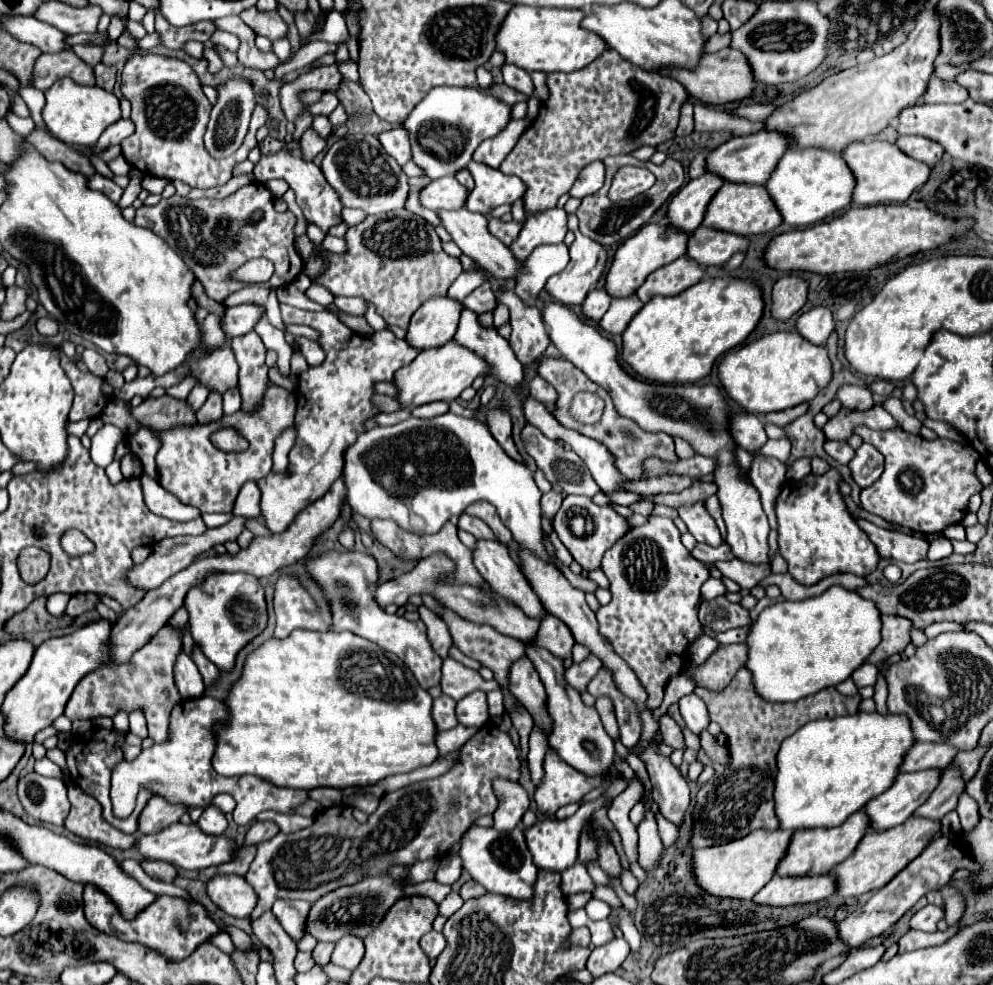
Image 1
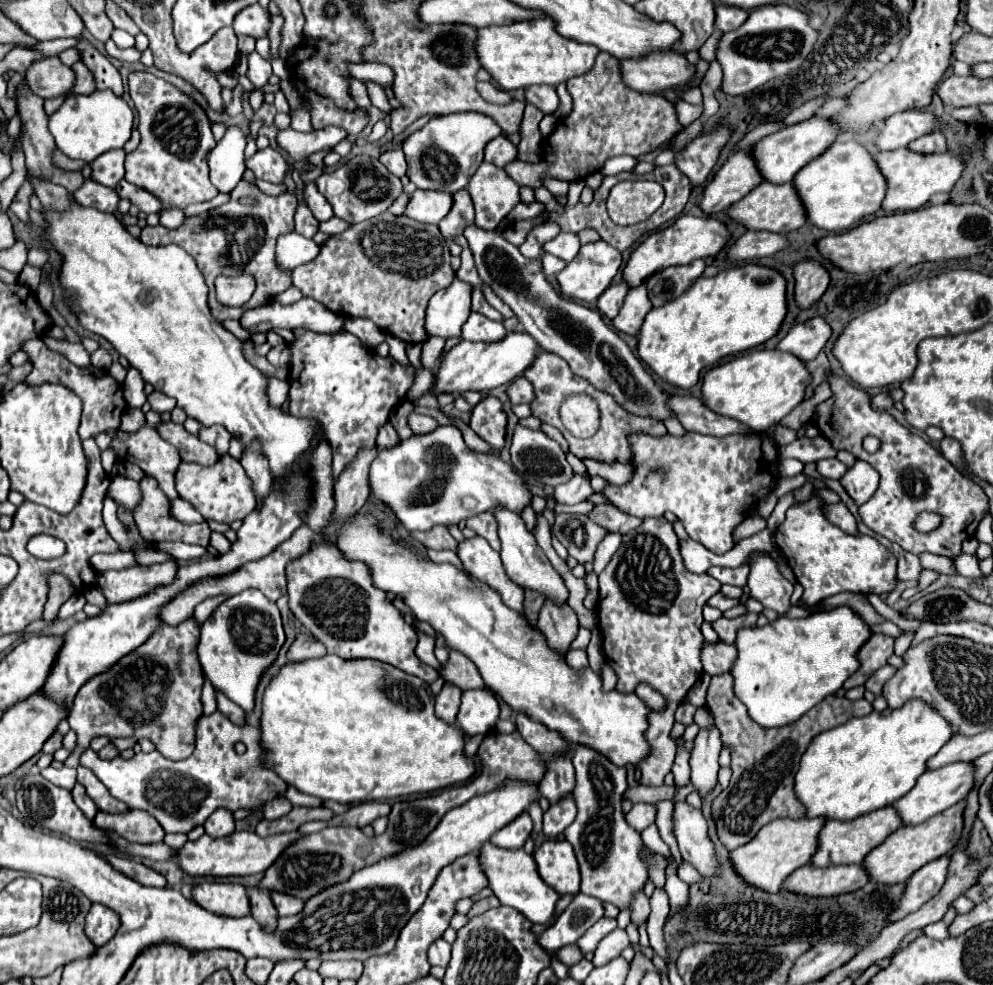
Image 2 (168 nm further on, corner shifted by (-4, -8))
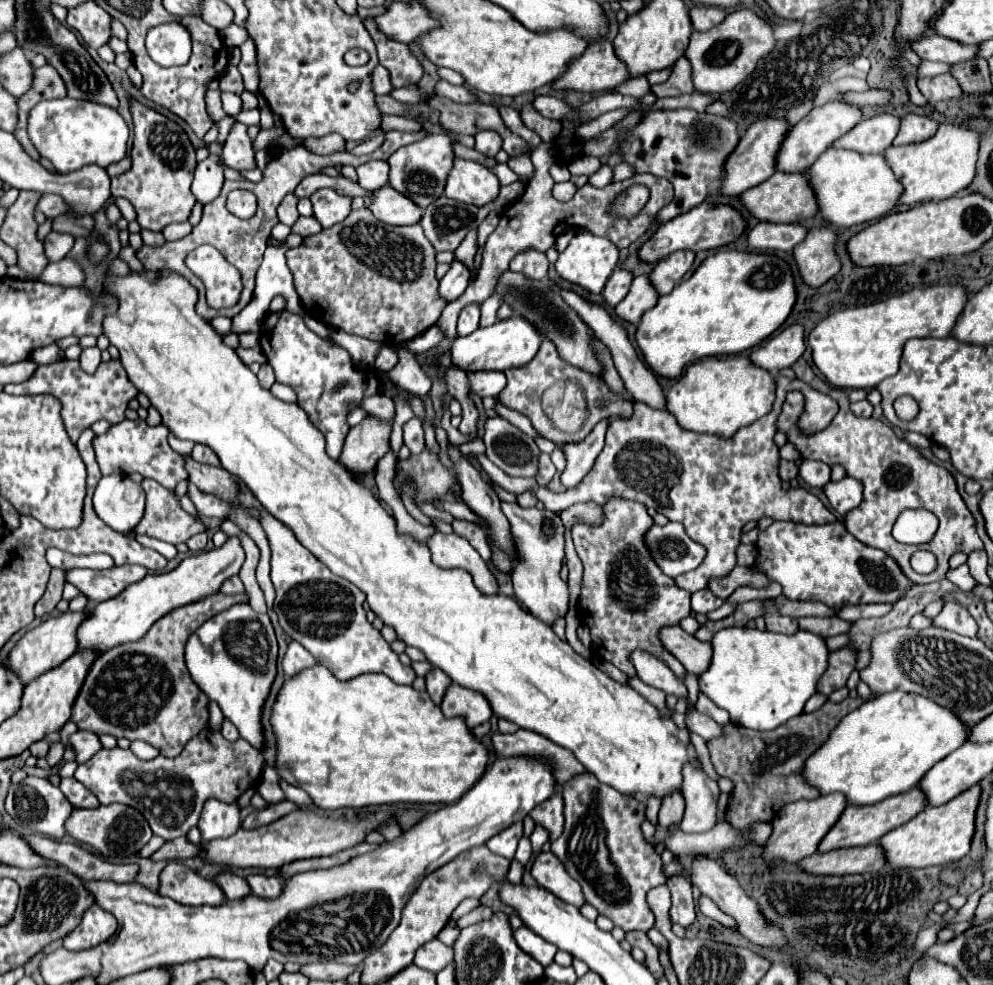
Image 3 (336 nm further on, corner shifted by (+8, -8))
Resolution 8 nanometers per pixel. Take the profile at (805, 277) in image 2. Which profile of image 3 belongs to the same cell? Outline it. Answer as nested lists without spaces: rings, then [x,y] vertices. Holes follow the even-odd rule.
[[[812,228],[794,248],[794,260],[806,286],[820,288],[840,270],[840,260],[834,254],[834,240],[836,232],[832,228]]]

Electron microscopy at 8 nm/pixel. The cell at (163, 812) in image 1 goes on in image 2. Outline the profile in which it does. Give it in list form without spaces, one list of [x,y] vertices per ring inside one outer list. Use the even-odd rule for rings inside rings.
[[[128,810],[124,814],[98,812],[94,824],[98,824],[100,830],[114,830],[124,840],[136,844],[154,844],[164,838],[164,830],[156,818],[144,810]]]

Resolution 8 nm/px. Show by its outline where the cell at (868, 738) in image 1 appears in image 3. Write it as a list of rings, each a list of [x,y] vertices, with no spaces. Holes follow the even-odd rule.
[[[896,690],[886,696],[878,696],[864,702],[856,712],[844,716],[840,724],[830,732],[828,740],[812,756],[806,758],[802,778],[806,780],[806,784],[816,788],[820,796],[842,790],[846,802],[852,806],[876,804],[886,800],[888,796],[912,790],[938,760],[962,746],[966,742],[966,736],[968,732],[964,724],[960,724],[960,720],[956,720],[956,716],[952,716],[952,712],[948,712],[946,708],[940,708],[936,702],[924,696],[904,694]]]

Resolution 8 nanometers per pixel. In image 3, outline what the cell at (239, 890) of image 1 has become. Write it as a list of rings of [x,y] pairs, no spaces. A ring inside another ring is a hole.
[[[170,862],[162,870],[158,892],[188,906],[222,906],[226,902],[226,896],[222,888],[216,886],[216,882],[204,880],[178,862]]]

